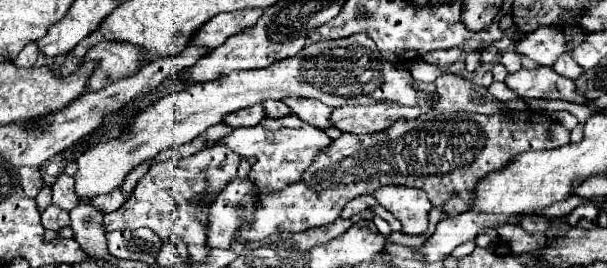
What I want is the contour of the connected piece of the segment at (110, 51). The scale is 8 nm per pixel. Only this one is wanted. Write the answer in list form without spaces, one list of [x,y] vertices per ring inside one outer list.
[[[98,42],[84,57],[85,61],[101,59],[88,82],[88,90],[100,92],[114,82],[134,76],[144,66],[144,54],[142,46],[130,42]]]

